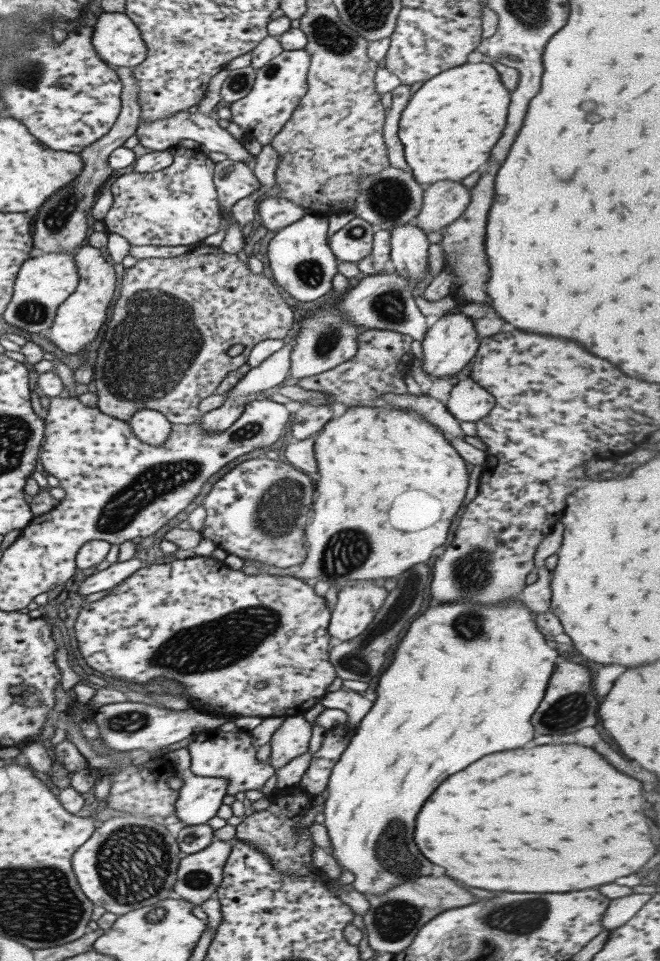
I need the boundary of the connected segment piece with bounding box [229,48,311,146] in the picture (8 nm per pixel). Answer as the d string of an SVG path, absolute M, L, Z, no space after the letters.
M305 48L283 50L276 58L257 70L251 92L229 106L232 113L230 122L237 124L244 131L243 140L251 138L266 146L282 131L298 103L307 94L307 73L310 64L310 54Z

